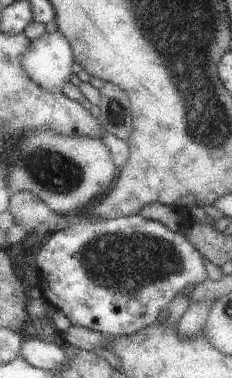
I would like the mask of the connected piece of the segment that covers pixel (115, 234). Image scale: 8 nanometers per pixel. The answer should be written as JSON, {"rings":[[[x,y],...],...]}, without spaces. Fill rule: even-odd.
{"rings":[[[140,214],[125,215],[120,218],[97,222],[95,224],[88,222],[86,222],[86,224],[70,224],[70,226],[58,230],[58,232],[50,235],[48,240],[45,240],[42,248],[40,248],[40,252],[36,254],[36,263],[37,270],[39,271],[36,286],[41,290],[43,298],[47,303],[57,311],[62,311],[62,314],[68,318],[72,325],[116,337],[124,334],[132,334],[146,326],[152,325],[152,322],[156,322],[160,316],[164,316],[167,313],[168,304],[178,294],[187,295],[196,284],[200,284],[208,278],[207,270],[204,268],[204,258],[202,254],[187,240],[181,229],[173,229],[160,222],[144,218],[144,216],[140,216]]]}

